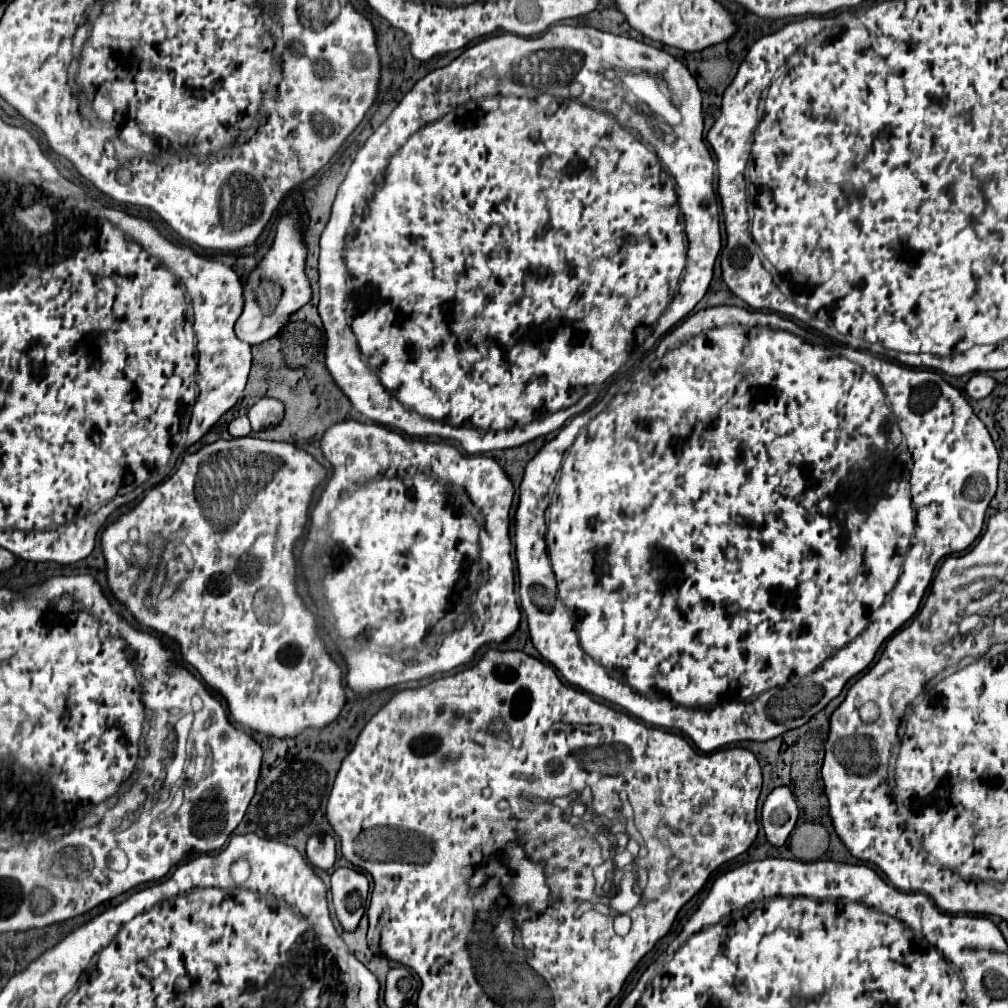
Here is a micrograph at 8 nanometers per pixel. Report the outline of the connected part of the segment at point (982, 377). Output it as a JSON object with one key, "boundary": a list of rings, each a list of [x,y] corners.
{"boundary":[[[977,373],[967,381],[965,391],[967,391],[967,395],[971,399],[983,399],[993,391],[993,387],[995,387],[995,379],[993,377],[989,377],[985,373]]]}

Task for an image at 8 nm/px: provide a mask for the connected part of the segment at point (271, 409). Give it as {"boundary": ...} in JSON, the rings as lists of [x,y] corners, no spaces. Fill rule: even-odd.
{"boundary":[[[259,399],[247,413],[253,431],[275,427],[283,419],[283,403],[277,399]]]}

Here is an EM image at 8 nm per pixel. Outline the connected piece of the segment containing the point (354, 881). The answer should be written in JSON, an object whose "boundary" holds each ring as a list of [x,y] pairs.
{"boundary":[[[337,867],[331,875],[331,895],[343,929],[353,931],[363,917],[369,895],[369,881],[365,873],[353,867]]]}

